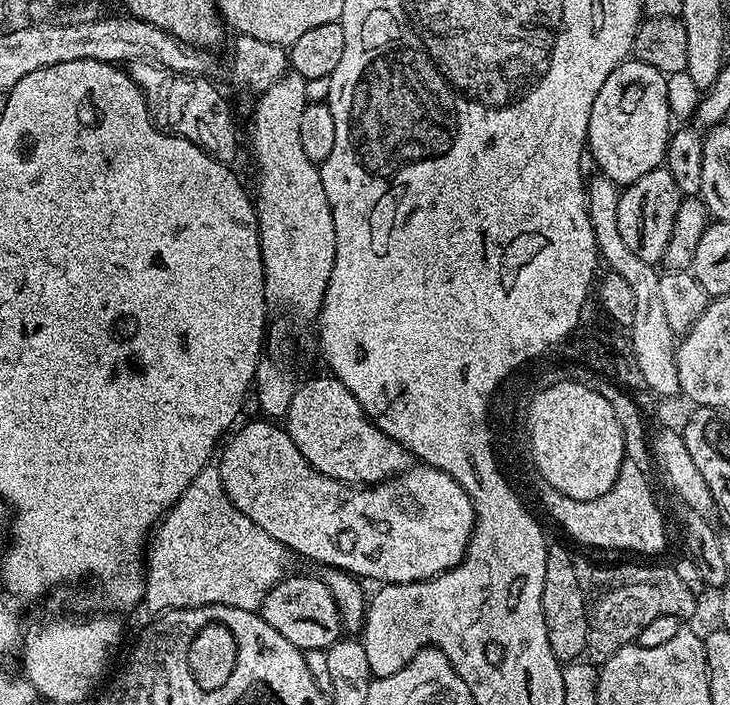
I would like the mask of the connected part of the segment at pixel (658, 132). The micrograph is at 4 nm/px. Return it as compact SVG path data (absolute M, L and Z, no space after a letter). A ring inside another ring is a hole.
M623 60L610 78L602 82L602 90L598 90L598 98L594 98L588 119L590 156L613 184L632 184L642 178L642 174L665 163L670 135L668 120L668 76L641 60Z

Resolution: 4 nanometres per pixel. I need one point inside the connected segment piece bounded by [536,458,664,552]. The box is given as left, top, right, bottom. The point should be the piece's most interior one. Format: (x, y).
(627, 517)

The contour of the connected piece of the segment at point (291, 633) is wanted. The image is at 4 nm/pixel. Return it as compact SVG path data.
M318 576L283 577L266 590L261 598L263 600L258 607L258 614L300 651L324 650L339 639L337 606L329 588Z

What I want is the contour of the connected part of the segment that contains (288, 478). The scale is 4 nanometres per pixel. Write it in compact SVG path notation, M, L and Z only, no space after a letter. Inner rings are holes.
M268 418L259 419L249 424L241 423L231 433L232 441L230 436L223 445L224 453L223 448L219 453L218 467L224 492L232 499L233 506L256 523L277 545L285 544L290 551L308 560L317 560L320 566L341 568L343 572L350 572L365 581L380 580L376 582L384 584L430 580L463 560L468 552L468 543L472 541L474 507L471 497L453 476L435 470L401 471L371 486L330 480L313 464L306 462L287 431L276 425L279 423Z

